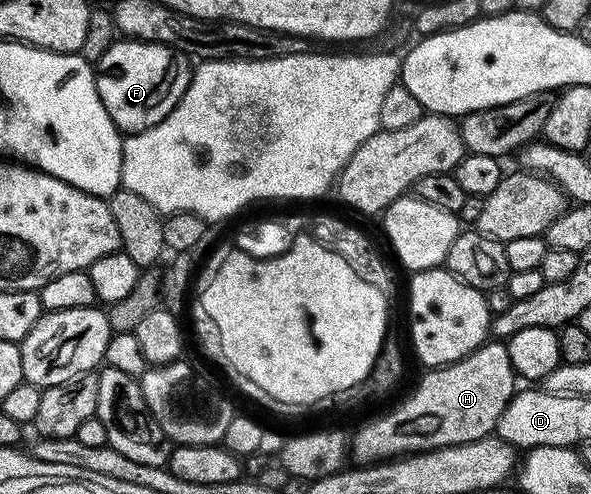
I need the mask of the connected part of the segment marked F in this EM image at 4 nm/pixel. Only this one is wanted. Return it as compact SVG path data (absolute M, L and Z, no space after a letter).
M125 37L117 41L96 62L96 89L119 132L147 131L168 117L188 89L192 63L189 58L179 57L175 48L162 43L141 43L139 39Z

